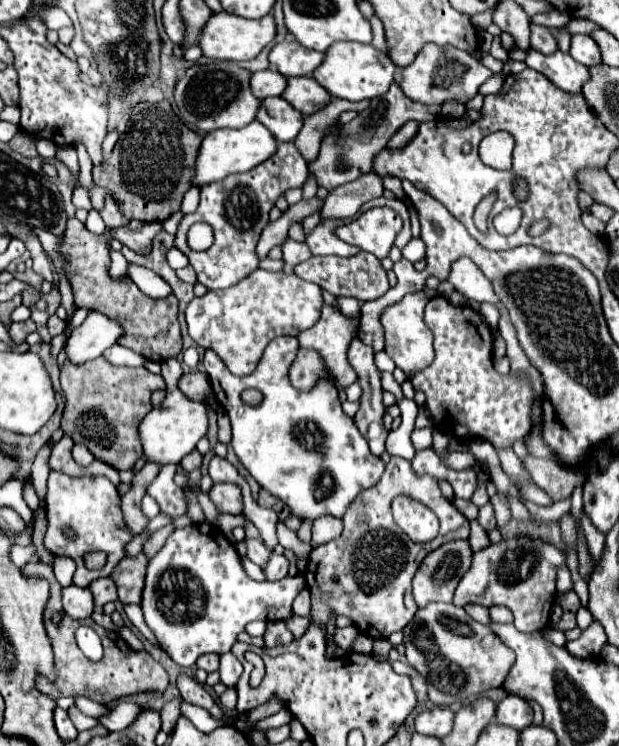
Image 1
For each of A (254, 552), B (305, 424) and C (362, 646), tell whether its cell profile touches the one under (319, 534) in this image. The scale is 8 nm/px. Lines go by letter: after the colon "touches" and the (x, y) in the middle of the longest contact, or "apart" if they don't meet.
A: apart
B: touches (329, 515)
C: apart

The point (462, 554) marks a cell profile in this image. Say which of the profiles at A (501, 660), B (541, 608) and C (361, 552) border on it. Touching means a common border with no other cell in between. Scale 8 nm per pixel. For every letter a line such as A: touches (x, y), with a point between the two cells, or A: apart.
A: touches (436, 601)
B: touches (461, 577)
C: touches (420, 565)

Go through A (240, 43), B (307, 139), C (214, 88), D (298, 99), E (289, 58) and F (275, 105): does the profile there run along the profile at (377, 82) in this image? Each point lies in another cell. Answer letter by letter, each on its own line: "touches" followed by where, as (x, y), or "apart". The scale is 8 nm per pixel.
A: apart
B: touches (350, 99)
C: apart
D: touches (322, 85)
E: touches (321, 63)
F: apart

